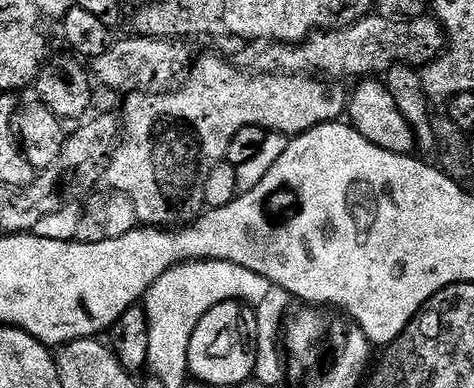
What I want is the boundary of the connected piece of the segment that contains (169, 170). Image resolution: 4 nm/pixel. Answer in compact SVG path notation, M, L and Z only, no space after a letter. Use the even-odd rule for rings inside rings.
M204 55L199 59L200 56L191 64L186 78L175 89L169 90L167 93L132 93L125 98L128 100L124 103L124 115L122 114L122 134L116 150L112 152L106 163L106 183L113 187L111 190L115 194L125 195L133 202L137 220L146 227L175 229L181 225L194 223L200 218L205 210L206 177L210 177L210 169L214 169L214 165L225 162L227 146L230 145L230 141L233 140L234 135L240 129L246 126L260 126L268 133L276 132L287 137L295 137L314 129L320 123L337 122L348 109L349 92L343 91L340 88L343 86L339 82L311 75L277 75L275 73L255 73L256 75L251 75L248 71L239 71L238 68L231 67L226 60L219 59L216 55Z

